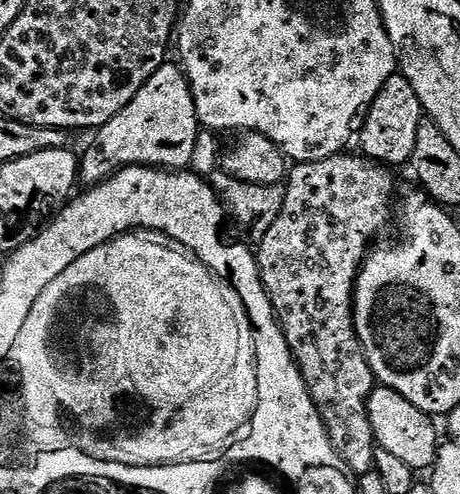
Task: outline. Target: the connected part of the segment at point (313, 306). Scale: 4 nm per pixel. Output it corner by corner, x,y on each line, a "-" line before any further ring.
342,152
314,162
299,162
288,171
283,212
279,212
279,220
267,228
267,236
263,236
255,253
263,288
267,288
277,323
301,369
311,400
325,421
331,444
342,463
354,475
360,476
373,470
375,443
367,404
375,379
353,327
353,287
357,285
361,264
374,241
373,233
389,218
393,178
389,175
392,174
390,167
360,153
349,153

